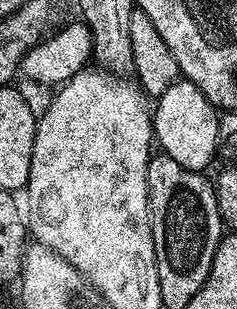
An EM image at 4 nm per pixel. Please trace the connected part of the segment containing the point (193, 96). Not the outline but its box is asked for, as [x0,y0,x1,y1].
[151,79,219,170]

